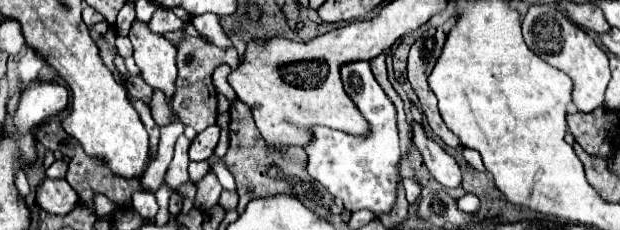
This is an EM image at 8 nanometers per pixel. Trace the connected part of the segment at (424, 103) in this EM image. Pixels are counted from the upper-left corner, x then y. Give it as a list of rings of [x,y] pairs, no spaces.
[[[449,18],[443,26],[439,28],[429,28],[421,38],[415,40],[415,44],[411,46],[411,52],[409,52],[409,60],[407,60],[407,78],[413,86],[413,92],[419,96],[419,102],[421,102],[421,112],[425,114],[431,130],[451,148],[459,148],[459,140],[457,136],[453,136],[449,132],[449,128],[445,126],[445,122],[441,120],[439,116],[439,110],[437,110],[437,98],[435,94],[431,92],[431,88],[427,86],[427,76],[429,72],[433,70],[437,58],[441,56],[441,50],[443,50],[443,44],[445,44],[445,38],[449,34],[449,30],[457,24],[457,18]]]

